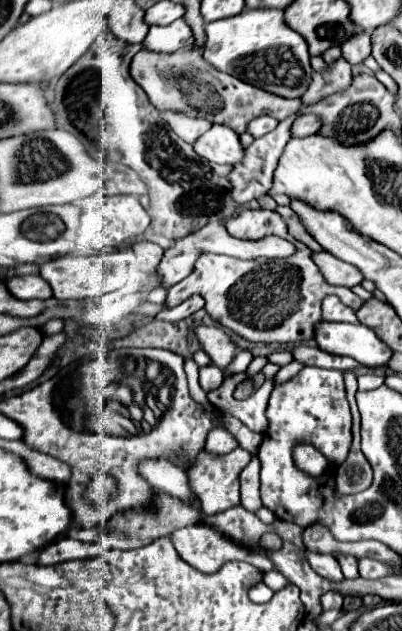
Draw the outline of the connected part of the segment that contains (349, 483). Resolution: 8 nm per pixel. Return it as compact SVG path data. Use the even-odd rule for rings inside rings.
M344 371L346 379L346 393L350 401L350 411L352 411L352 445L346 461L336 467L336 493L338 495L348 495L348 493L358 493L370 487L372 483L372 467L368 459L360 451L360 413L356 407L356 375L352 371Z

